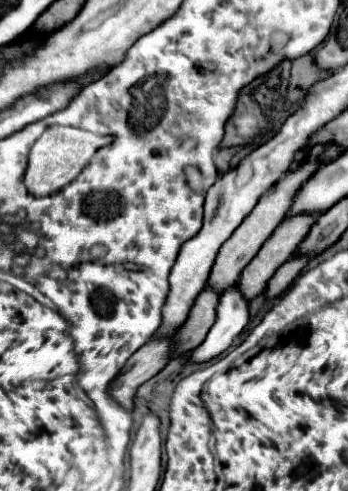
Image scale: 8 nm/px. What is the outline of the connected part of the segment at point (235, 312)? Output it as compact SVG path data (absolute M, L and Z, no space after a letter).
M238 285L224 291L224 295L220 297L218 315L216 315L212 329L208 331L204 343L198 349L194 349L194 353L192 353L194 363L210 361L232 345L234 337L238 337L240 331L248 323L248 317L250 317L248 305L250 303L244 299Z

